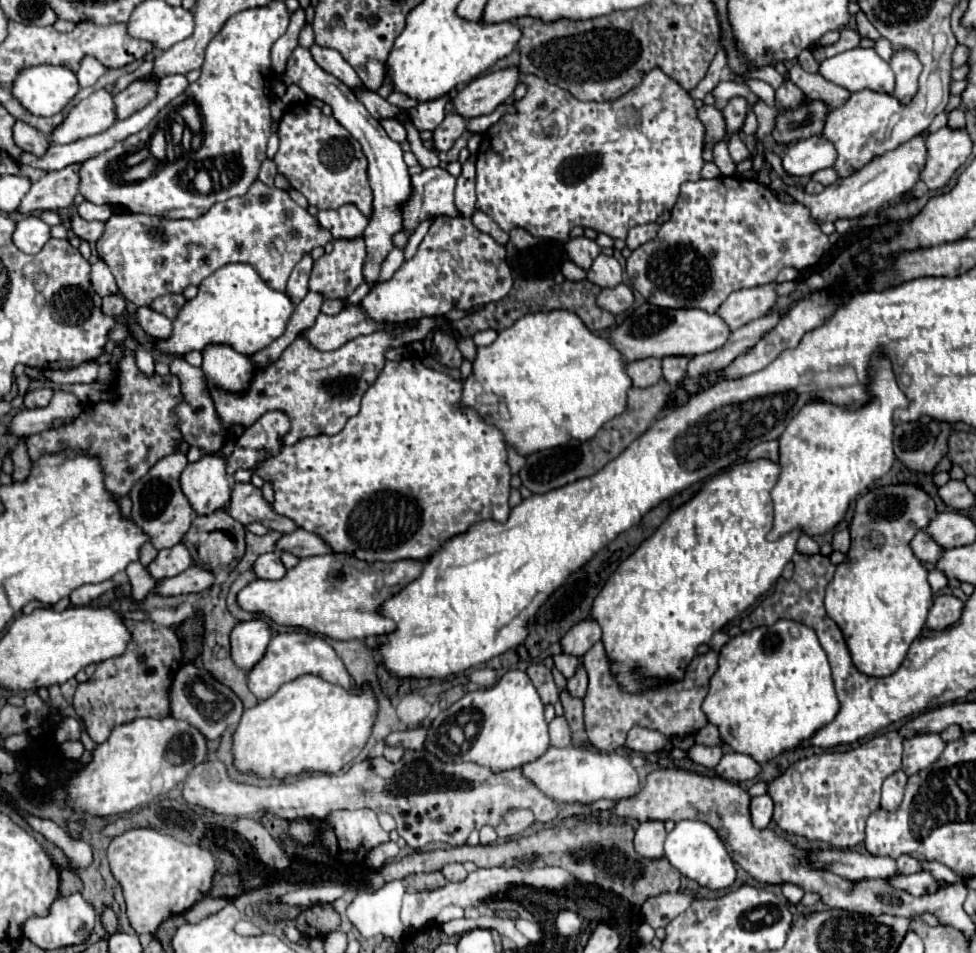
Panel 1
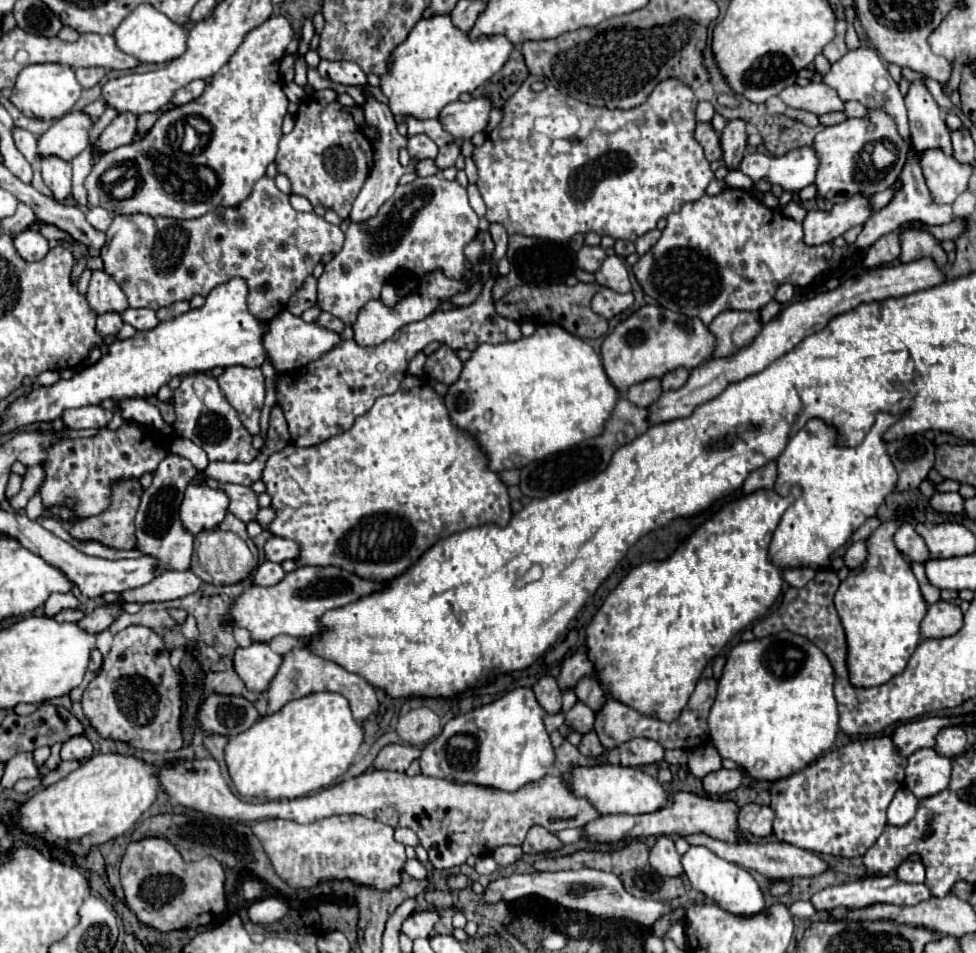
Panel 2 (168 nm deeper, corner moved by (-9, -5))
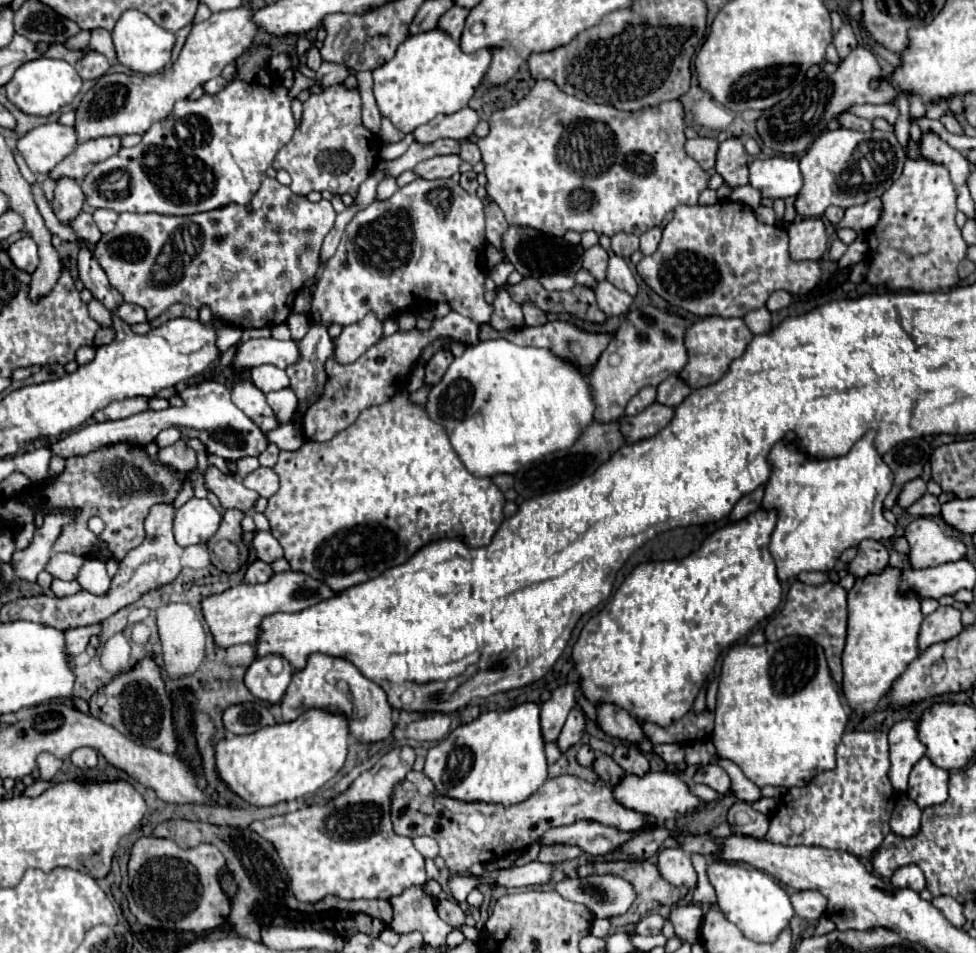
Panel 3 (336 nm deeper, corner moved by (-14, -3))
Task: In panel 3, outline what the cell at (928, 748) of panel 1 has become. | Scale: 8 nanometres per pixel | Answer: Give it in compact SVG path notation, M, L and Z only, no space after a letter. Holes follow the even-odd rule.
M922 757L910 773L906 795L920 809L944 803L948 799L948 771L932 765L928 757Z

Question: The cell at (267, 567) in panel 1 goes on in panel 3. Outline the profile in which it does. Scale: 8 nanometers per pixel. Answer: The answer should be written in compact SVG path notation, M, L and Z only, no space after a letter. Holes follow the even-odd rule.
M252 561L246 567L246 575L244 575L244 583L266 583L272 577L272 569L268 563L264 561Z

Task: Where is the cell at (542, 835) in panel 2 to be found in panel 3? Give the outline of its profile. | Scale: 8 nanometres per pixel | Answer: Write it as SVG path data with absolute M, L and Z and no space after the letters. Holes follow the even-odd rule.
M552 845L552 847L542 847L538 853L538 861L540 863L562 863L568 859L576 859L580 857L582 851L578 847L572 845Z

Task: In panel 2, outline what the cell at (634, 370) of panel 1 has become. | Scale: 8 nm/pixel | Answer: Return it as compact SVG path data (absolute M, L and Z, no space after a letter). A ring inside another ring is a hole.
M647 379L647 381L635 383L627 389L625 397L639 407L649 407L651 403L655 403L661 397L661 381L659 379Z

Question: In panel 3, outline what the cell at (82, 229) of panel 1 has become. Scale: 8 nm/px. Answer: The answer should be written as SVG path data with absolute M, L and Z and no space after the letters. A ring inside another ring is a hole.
M80 213L80 215L74 219L72 229L76 231L78 239L82 239L82 241L86 241L86 243L92 243L92 245L98 243L100 237L102 237L102 233L100 233L100 229L96 227L96 223L94 223L94 219L92 219L90 213Z

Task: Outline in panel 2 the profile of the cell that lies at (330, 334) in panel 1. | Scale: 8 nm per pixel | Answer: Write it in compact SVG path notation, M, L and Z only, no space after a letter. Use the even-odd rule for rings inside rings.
M283 309L281 313L277 313L269 321L269 333L265 335L267 359L273 363L273 367L279 373L293 371L293 369L303 367L305 363L317 361L319 357L323 357L325 353L329 353L333 347L337 347L341 343L343 343L343 337L339 333L329 331L329 329L323 329L317 323L305 323L301 317L295 317L287 309Z

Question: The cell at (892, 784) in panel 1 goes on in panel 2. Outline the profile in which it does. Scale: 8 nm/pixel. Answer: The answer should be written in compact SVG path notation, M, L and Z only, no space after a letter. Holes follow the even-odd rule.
M901 787L887 809L887 821L891 825L901 827L913 819L915 809L917 809L917 797L907 787Z

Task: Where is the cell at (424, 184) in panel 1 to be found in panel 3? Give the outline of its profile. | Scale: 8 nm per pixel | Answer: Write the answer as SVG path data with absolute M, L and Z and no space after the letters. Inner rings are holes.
M414 179L410 185L400 187L390 199L386 201L376 201L372 203L372 207L366 207L364 211L356 213L356 219L352 219L352 223L348 223L342 241L334 253L334 257L326 263L326 269L316 285L316 291L312 295L312 307L310 307L310 319L314 323L338 323L342 327L358 323L366 313L374 313L380 321L386 319L394 319L392 315L398 311L416 311L416 307L422 305L438 305L438 303L448 303L452 307L452 311L472 319L474 323L488 323L488 319L492 317L492 305L486 303L484 299L484 281L486 281L486 235L484 235L484 209L482 209L482 201L476 195L468 195L458 183L454 183L452 179L434 179L434 181L426 181L426 179Z

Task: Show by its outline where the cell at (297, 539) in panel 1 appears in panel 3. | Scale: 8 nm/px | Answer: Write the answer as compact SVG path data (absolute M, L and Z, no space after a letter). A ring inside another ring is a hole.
M256 531L252 539L252 547L256 551L256 557L264 563L272 563L284 555L282 545L270 533L264 533L264 531Z

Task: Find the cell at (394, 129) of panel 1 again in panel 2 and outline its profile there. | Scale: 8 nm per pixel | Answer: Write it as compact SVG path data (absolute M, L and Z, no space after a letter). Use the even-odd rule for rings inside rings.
M427 135L409 137L407 139L407 151L409 151L411 157L415 157L419 161L427 159L427 157L431 157L431 159L437 157L437 147L435 147L435 143Z

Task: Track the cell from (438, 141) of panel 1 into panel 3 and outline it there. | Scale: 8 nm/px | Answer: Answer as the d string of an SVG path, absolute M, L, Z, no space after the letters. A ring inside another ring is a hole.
M440 155L426 159L424 163L418 163L414 167L416 177L420 179L442 179L442 177L452 177L458 167L460 167L460 157L458 155Z

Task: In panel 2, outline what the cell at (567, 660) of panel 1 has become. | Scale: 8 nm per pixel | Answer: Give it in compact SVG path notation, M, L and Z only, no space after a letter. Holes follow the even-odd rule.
M595 675L579 679L579 683L573 687L573 691L577 693L577 699L587 703L593 711L601 709L601 705L603 705L603 689L601 689L601 683L595 679Z

